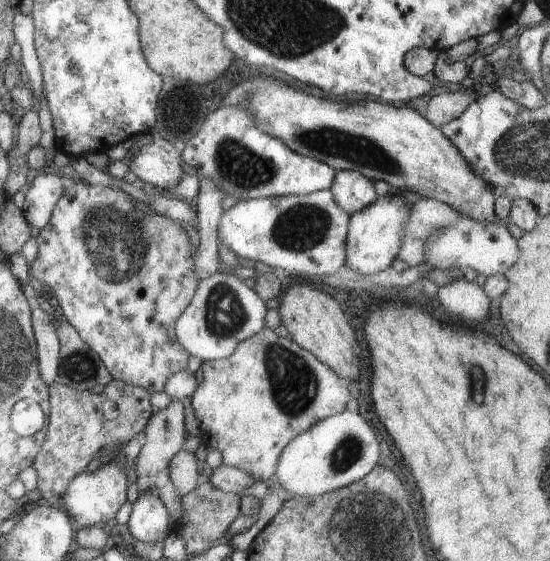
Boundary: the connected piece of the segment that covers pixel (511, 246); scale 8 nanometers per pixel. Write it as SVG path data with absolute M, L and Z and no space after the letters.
M470 218L456 220L451 226L445 227L431 237L425 245L423 262L431 265L431 269L446 269L457 267L465 271L470 268L486 277L494 274L503 274L515 263L518 255L517 240L515 240L506 227L507 222L494 220L483 222Z

